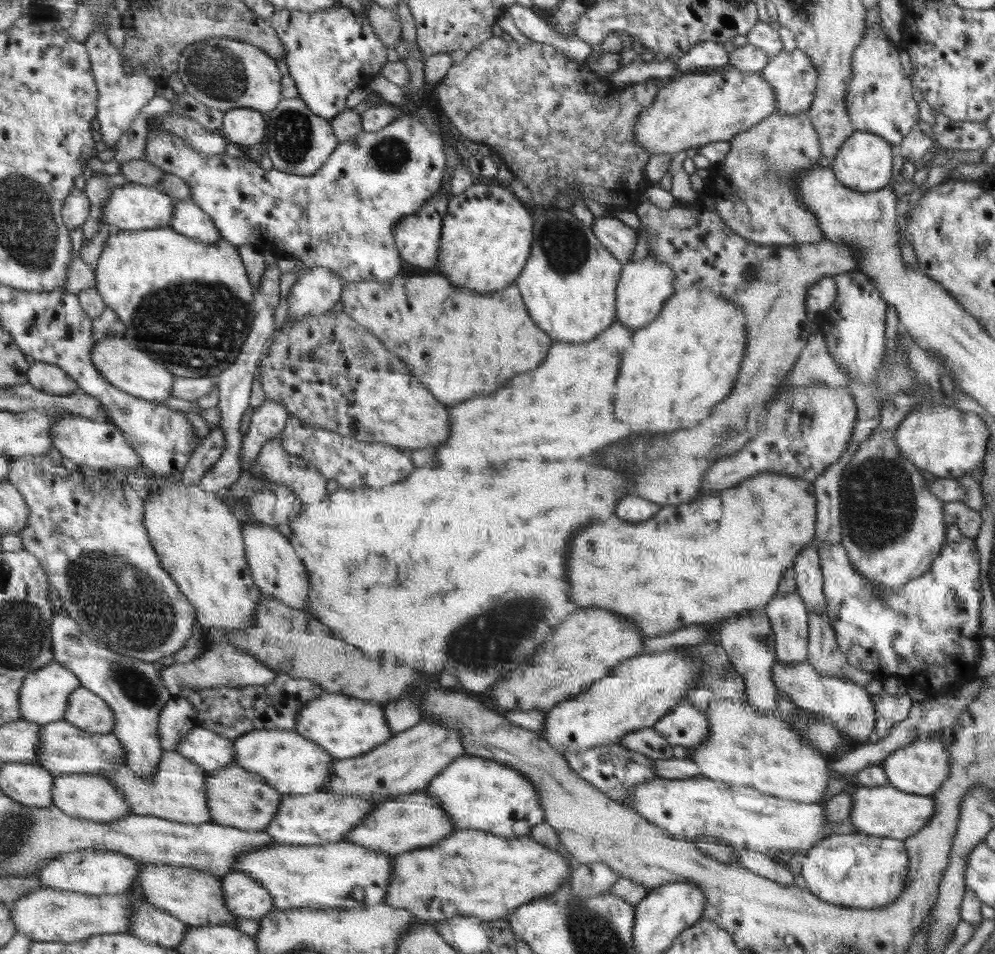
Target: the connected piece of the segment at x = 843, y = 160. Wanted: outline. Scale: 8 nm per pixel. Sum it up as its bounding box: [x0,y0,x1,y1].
[832,131,892,192]

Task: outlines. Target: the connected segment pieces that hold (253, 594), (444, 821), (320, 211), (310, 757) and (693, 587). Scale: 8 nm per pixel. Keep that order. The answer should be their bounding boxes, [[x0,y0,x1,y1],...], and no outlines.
[[144,478,262,631],[343,789,456,856],[144,104,448,284],[233,730,336,796],[570,473,818,637]]

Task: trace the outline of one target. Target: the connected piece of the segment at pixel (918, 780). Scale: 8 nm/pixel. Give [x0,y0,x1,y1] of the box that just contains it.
[881,739,951,796]

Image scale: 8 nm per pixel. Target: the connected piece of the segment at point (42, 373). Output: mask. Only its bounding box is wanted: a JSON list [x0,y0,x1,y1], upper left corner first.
[29,361,80,395]

